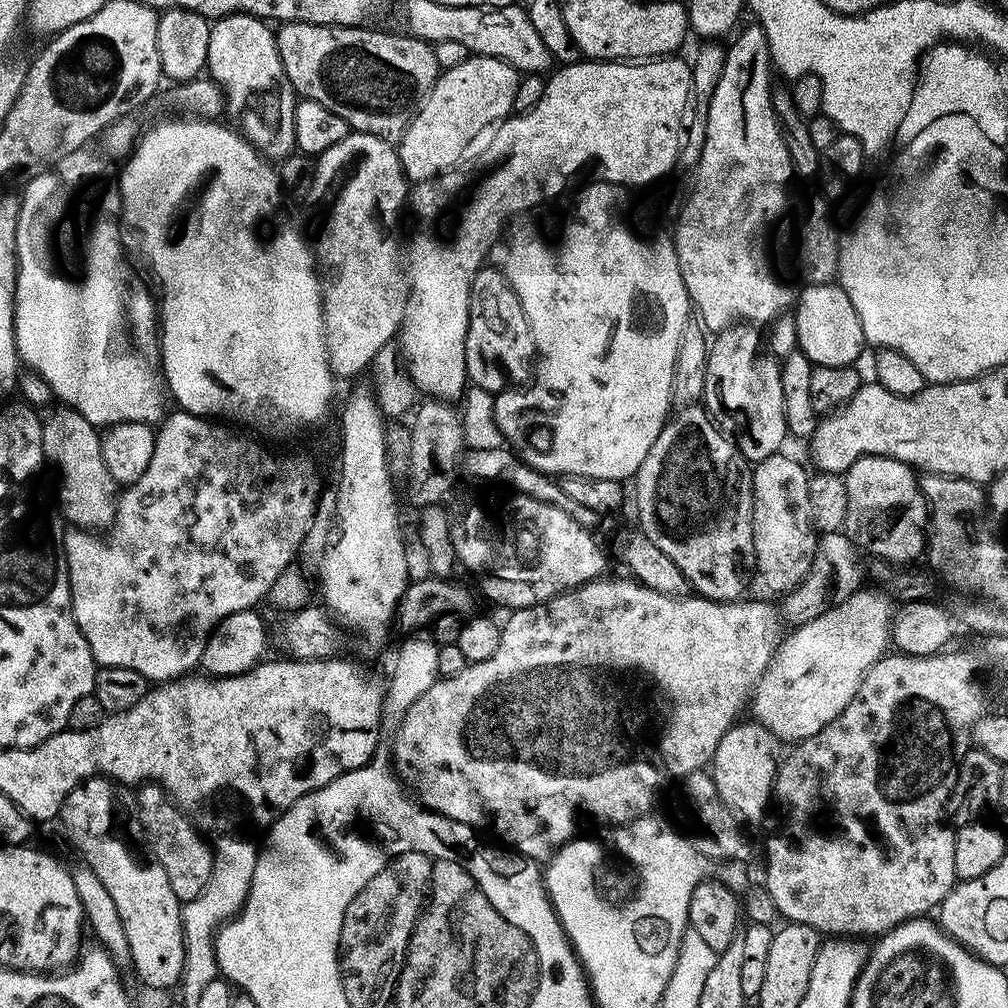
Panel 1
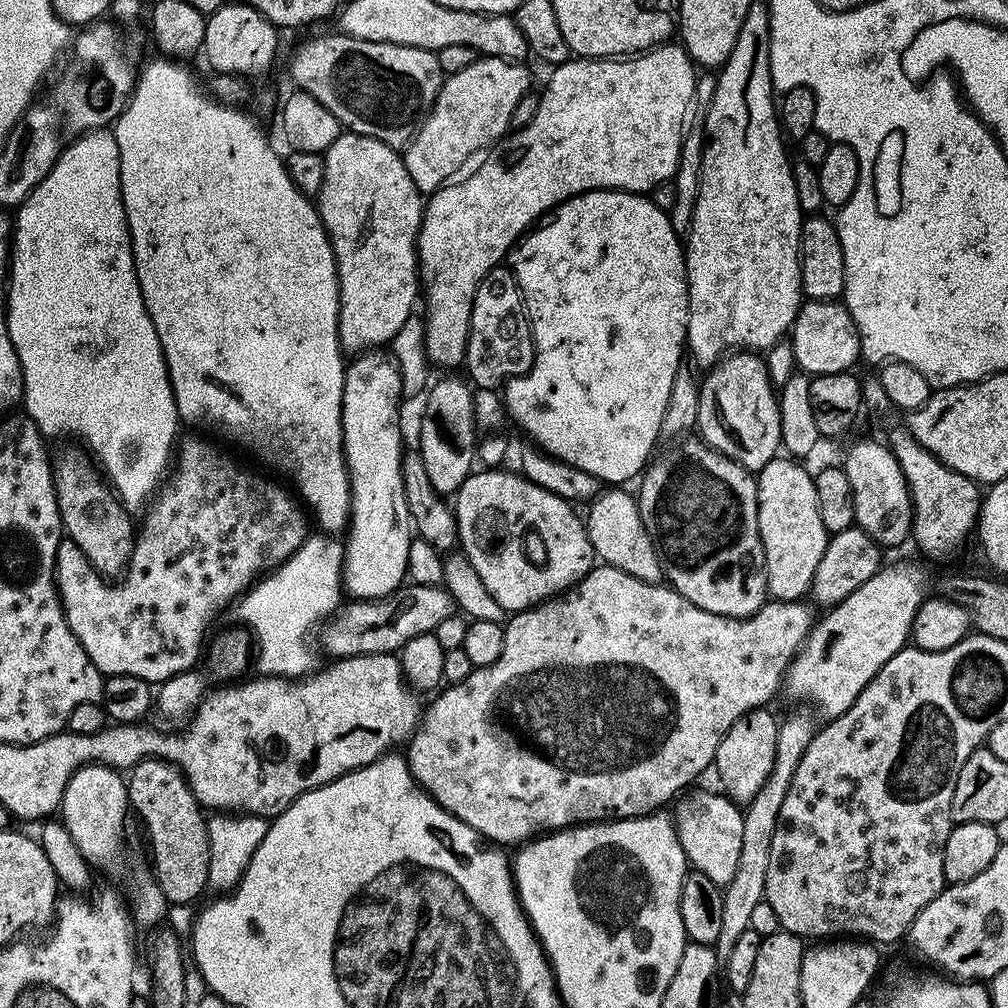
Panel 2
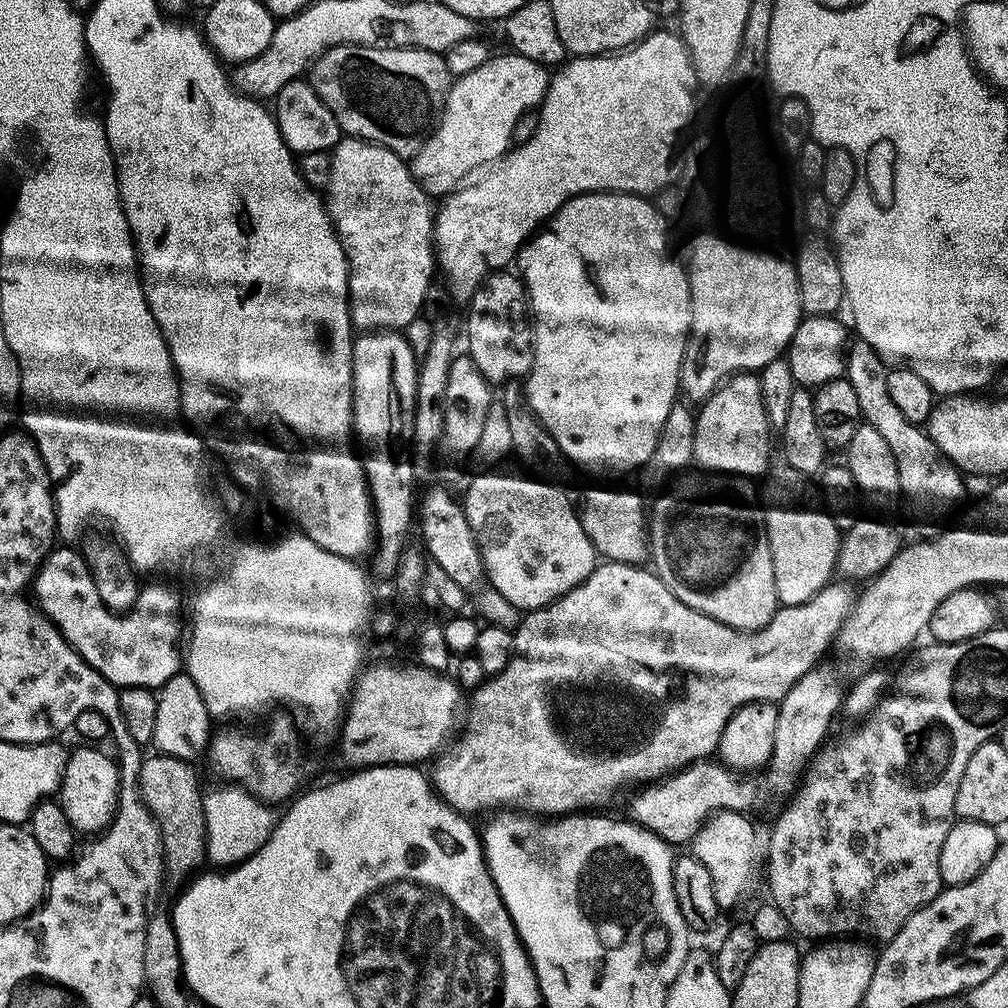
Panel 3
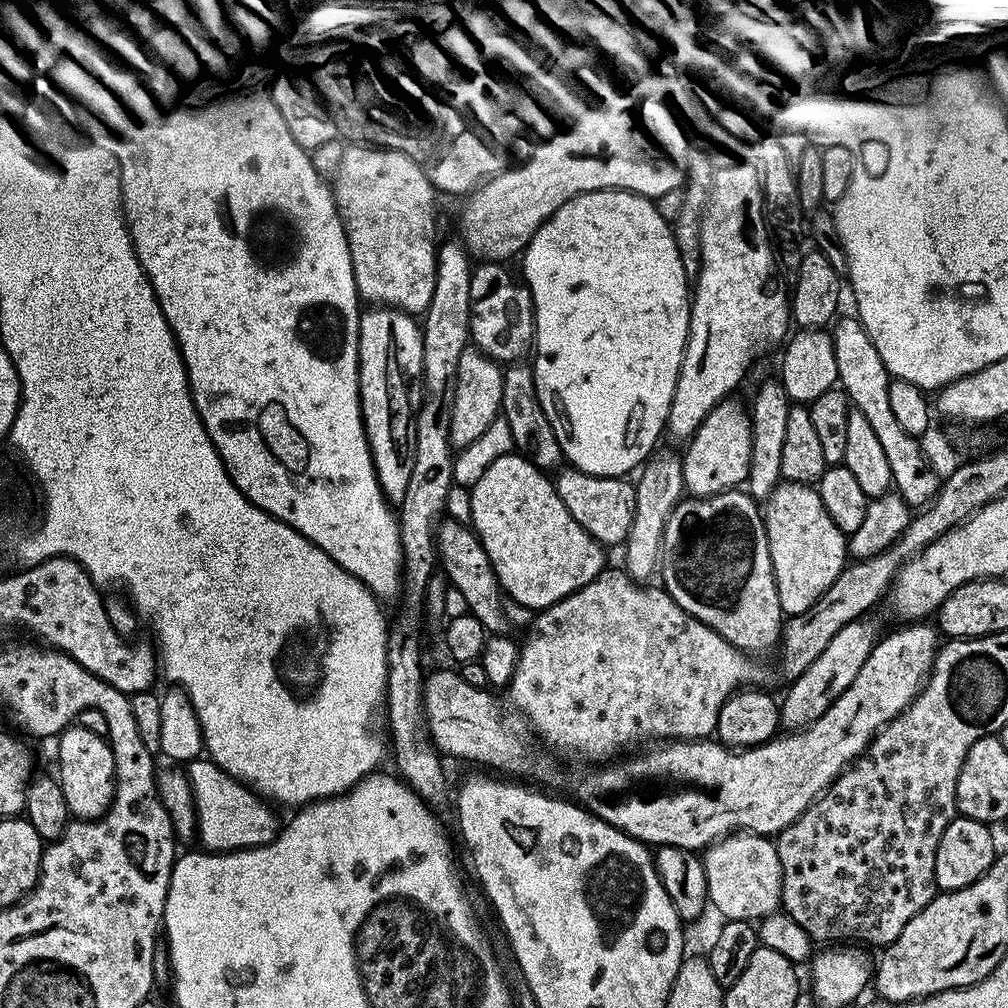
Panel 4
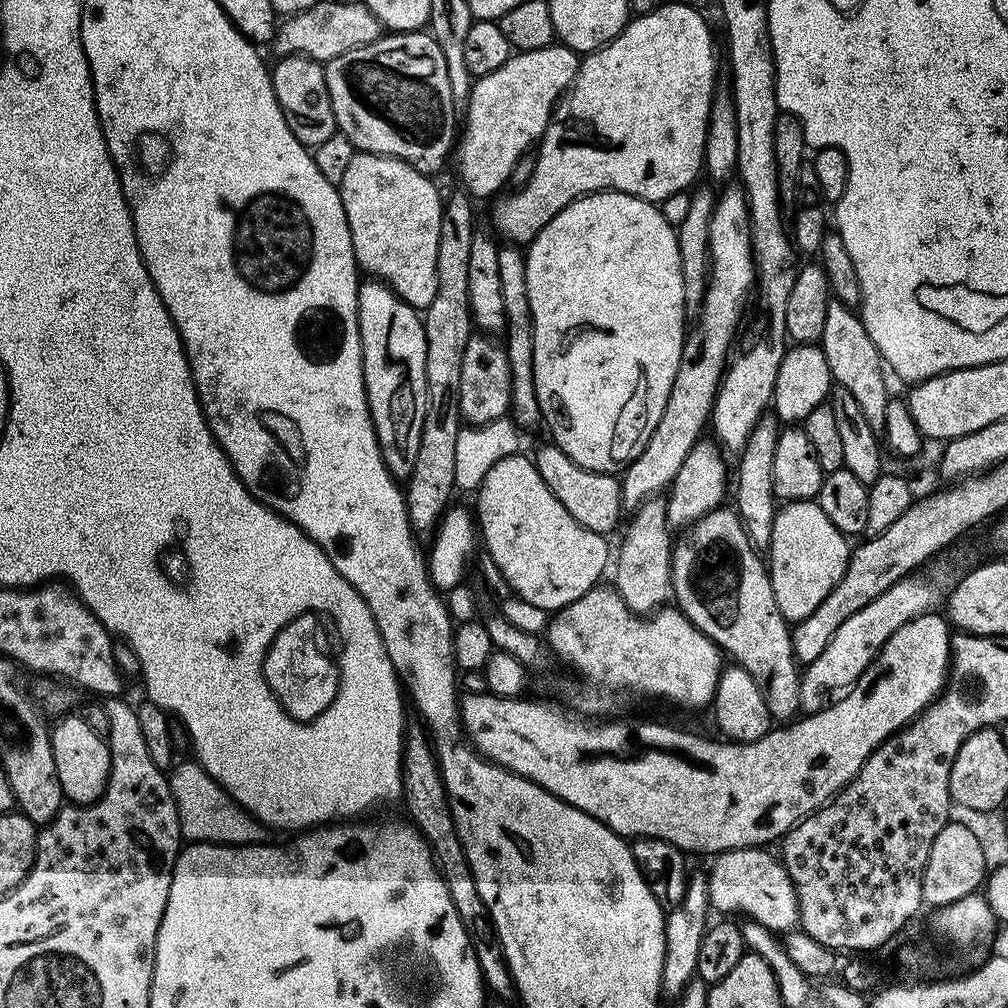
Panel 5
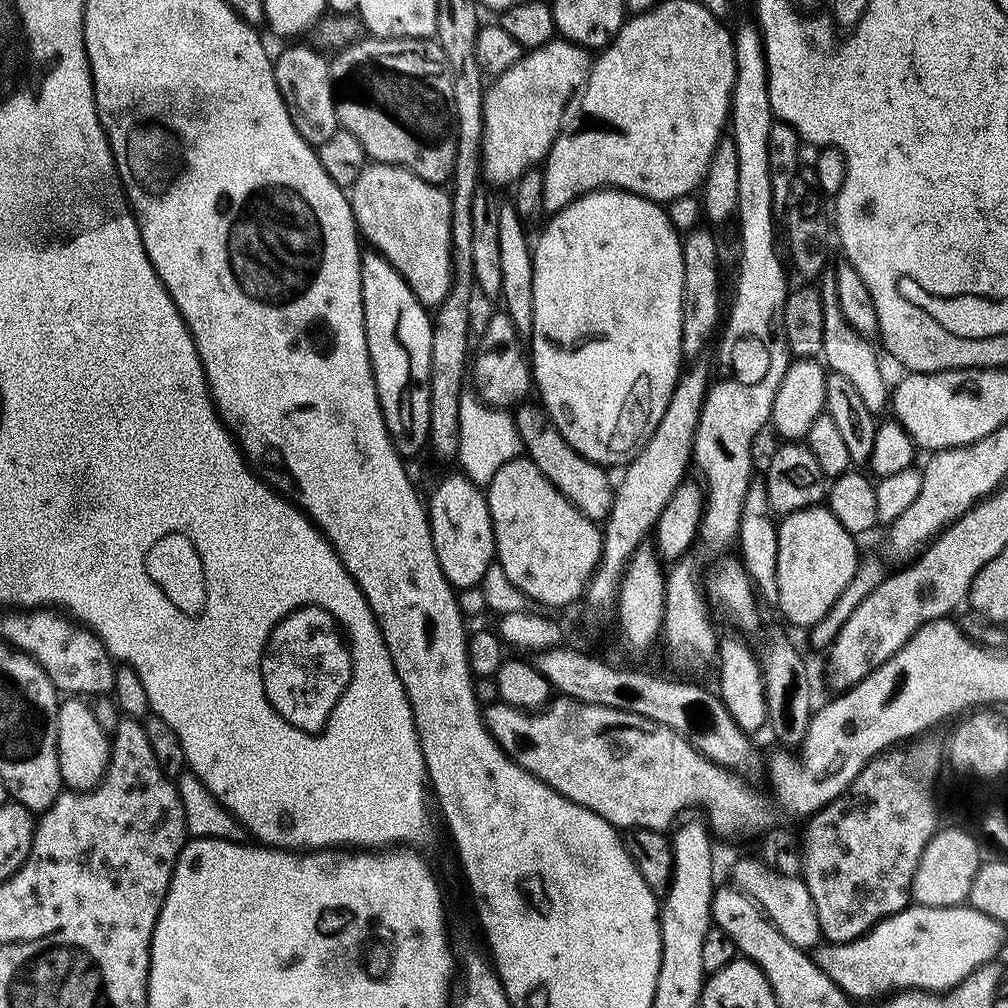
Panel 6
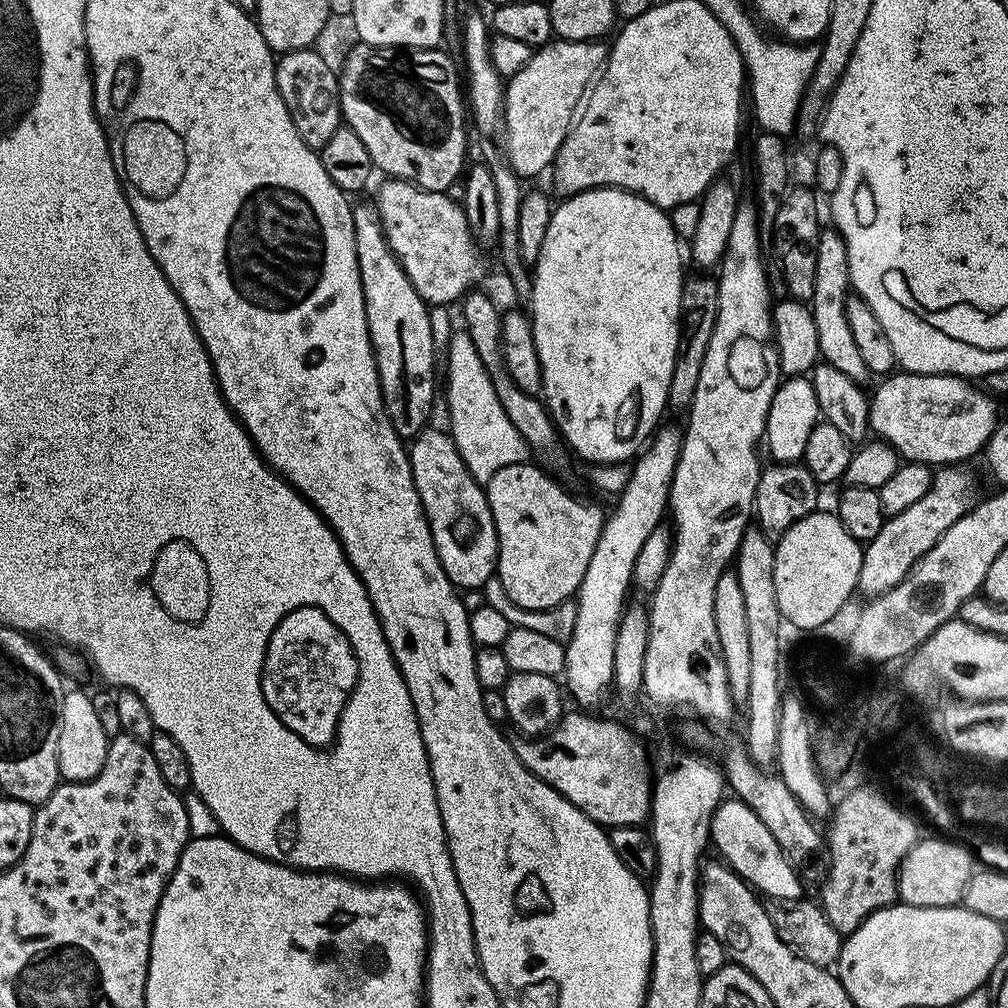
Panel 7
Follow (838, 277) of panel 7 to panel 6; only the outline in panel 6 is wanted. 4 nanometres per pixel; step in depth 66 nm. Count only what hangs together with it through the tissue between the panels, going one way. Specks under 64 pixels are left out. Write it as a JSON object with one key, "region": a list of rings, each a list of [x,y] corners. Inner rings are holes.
{"region":[[[824,278],[819,281],[818,291],[822,298],[822,310],[824,311],[824,329],[822,330],[822,360],[832,372],[842,374],[854,386],[854,391],[860,395],[866,410],[874,414],[887,409],[890,404],[890,384],[884,381],[884,372],[880,369],[880,360],[876,352],[871,348],[869,339],[860,336],[842,318],[842,309],[838,306],[838,294],[836,282],[832,278]]]}

